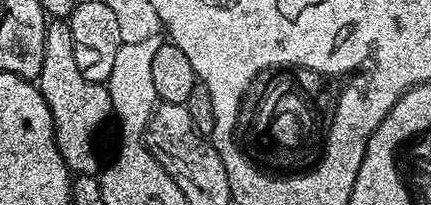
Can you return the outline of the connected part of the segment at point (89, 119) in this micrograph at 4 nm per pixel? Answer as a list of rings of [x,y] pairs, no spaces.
[[[47,22],[44,65],[38,74],[36,86],[42,92],[44,101],[52,113],[56,145],[71,172],[78,175],[94,175],[99,170],[98,155],[94,152],[94,134],[101,129],[106,118],[111,118],[110,91],[105,83],[84,81],[84,73],[80,73],[80,68],[76,66],[76,45],[72,45],[72,29],[69,22]]]

